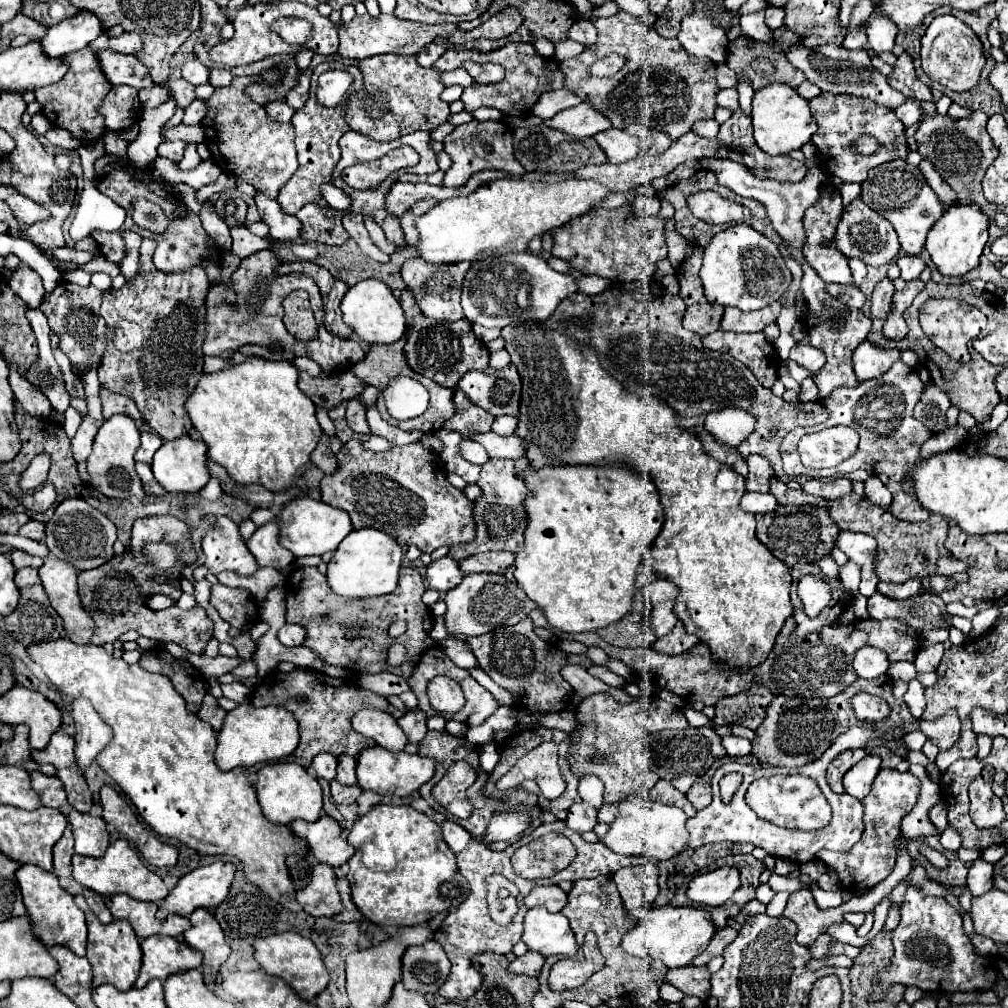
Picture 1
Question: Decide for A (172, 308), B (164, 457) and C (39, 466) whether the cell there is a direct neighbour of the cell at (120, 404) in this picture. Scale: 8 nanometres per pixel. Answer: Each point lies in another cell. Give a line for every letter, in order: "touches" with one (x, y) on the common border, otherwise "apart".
A: touches (126, 396)
B: apart
C: apart

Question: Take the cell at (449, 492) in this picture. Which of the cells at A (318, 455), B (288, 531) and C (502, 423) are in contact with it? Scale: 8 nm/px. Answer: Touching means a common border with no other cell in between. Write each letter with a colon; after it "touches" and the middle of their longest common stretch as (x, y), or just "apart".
A: touches (336, 467)
B: touches (342, 510)
C: apart

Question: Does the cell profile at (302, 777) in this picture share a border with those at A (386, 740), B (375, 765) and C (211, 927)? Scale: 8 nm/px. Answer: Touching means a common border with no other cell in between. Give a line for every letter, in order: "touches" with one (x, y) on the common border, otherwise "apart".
A: apart
B: apart
C: apart

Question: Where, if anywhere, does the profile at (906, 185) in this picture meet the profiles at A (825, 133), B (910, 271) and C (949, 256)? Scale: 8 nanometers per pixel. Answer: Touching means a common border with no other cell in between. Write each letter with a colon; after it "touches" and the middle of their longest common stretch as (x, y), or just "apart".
A: touches (881, 164)
B: touches (912, 254)
C: touches (932, 227)

